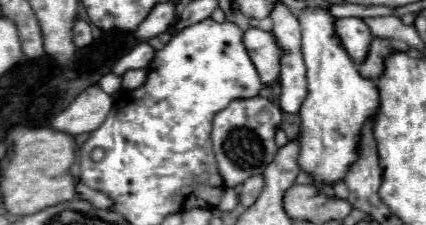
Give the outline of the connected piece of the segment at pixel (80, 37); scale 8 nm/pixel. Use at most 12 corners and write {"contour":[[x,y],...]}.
{"contour":[[74,19],[72,41],[76,47],[92,43],[86,19]]}

